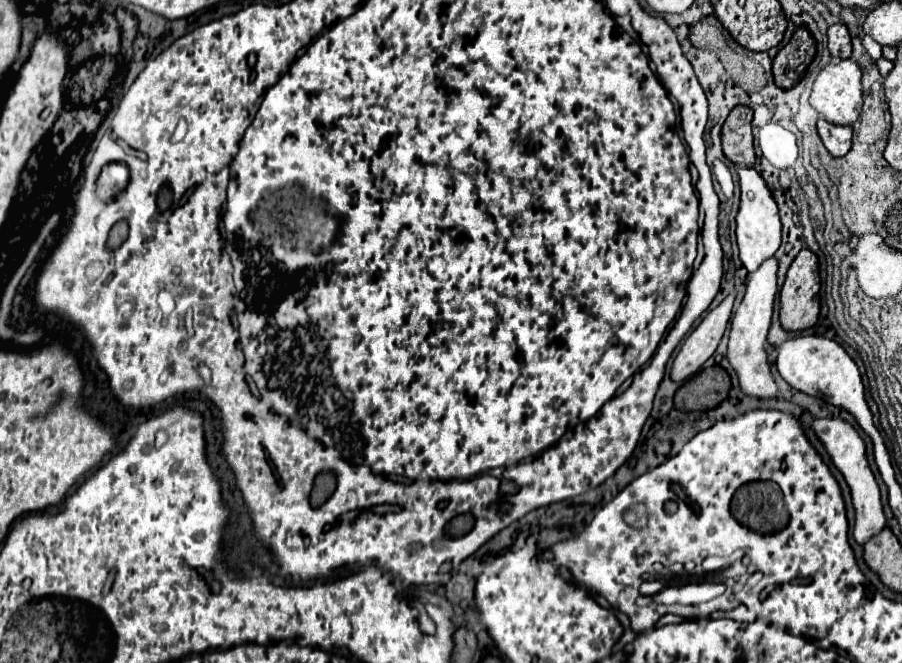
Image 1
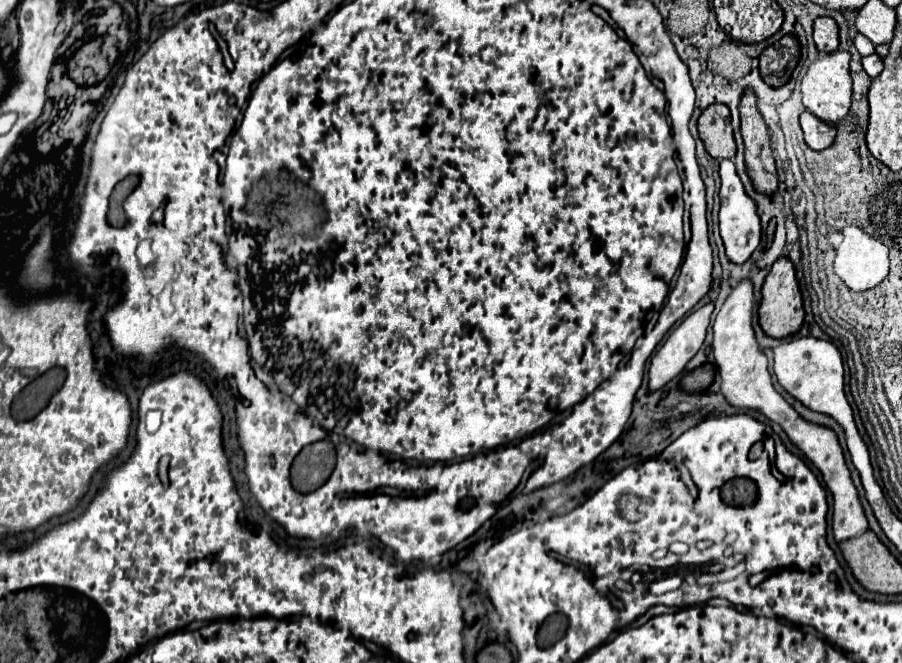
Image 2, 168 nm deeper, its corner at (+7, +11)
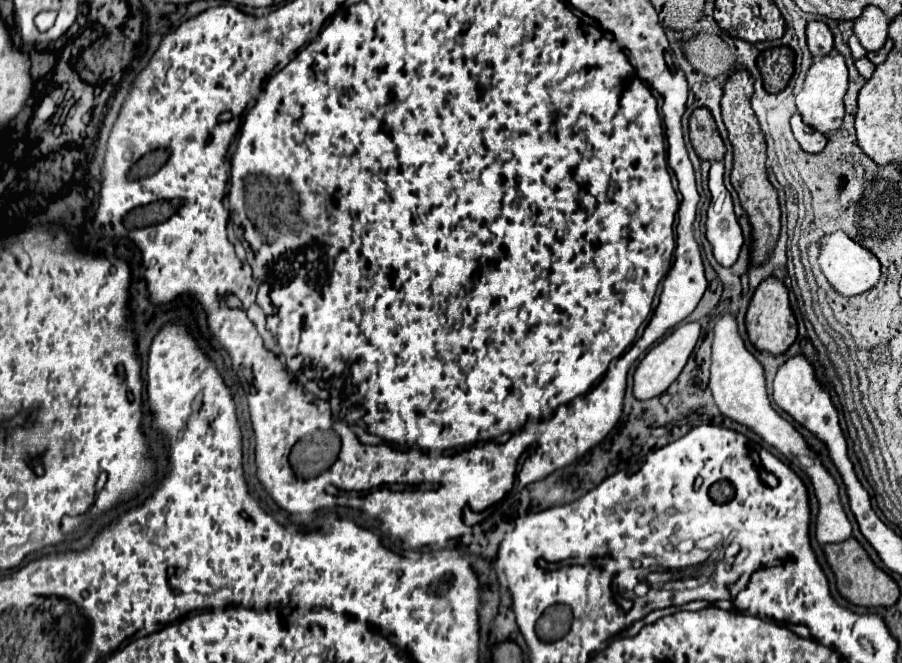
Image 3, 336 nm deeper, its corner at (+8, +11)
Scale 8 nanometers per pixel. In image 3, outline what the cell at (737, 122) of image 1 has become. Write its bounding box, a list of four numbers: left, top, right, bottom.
[690,108,726,162]

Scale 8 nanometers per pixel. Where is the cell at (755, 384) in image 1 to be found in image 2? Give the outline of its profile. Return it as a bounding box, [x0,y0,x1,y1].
[713,278,867,542]

